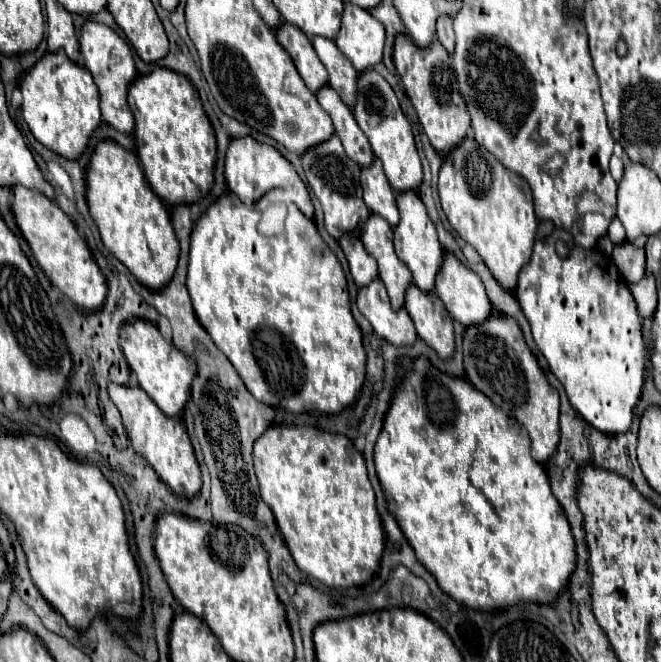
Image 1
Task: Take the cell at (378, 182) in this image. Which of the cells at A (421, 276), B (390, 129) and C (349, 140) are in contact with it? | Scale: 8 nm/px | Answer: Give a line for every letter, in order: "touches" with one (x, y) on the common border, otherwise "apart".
A: touches (397, 209)
B: touches (384, 174)
C: touches (370, 163)

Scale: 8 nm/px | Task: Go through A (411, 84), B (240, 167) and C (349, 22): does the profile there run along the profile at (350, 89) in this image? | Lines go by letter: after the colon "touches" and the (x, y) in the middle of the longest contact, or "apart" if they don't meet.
A: apart
B: apart
C: touches (345, 56)

